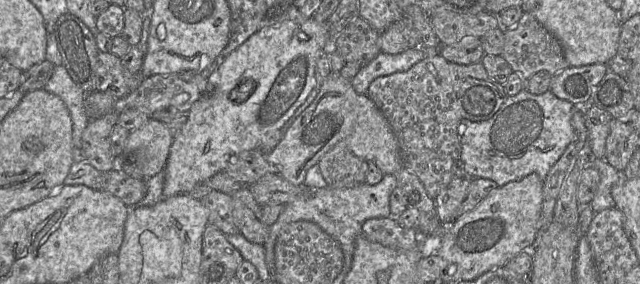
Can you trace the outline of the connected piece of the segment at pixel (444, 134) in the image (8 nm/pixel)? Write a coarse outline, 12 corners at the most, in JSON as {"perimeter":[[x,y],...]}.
{"perimeter":[[434,54],[367,96],[403,168],[435,200],[461,158],[457,128],[507,94],[482,62]]}

